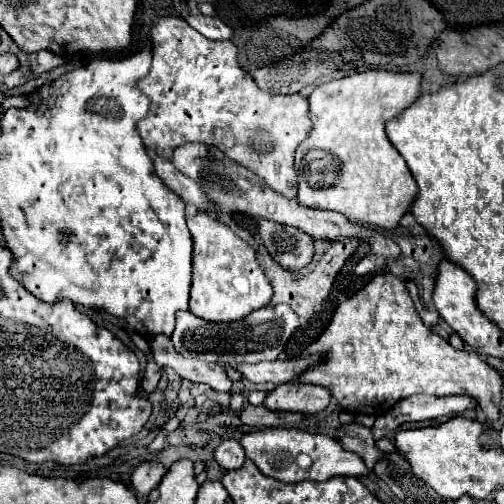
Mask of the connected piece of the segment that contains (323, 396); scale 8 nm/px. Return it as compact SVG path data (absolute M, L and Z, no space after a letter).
M288 381L276 385L264 401L264 407L270 411L298 411L298 413L316 413L326 409L330 401L330 391L318 385L304 385L300 381Z

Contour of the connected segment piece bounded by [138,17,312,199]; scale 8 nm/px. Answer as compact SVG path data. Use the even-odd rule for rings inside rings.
M180 17L156 19L152 25L152 67L148 77L140 81L140 89L152 99L152 107L138 123L138 133L144 145L156 155L170 159L172 151L184 143L208 143L224 151L232 161L260 175L272 191L296 199L296 171L292 163L296 147L308 137L308 131L312 131L308 99L300 93L272 95L262 91L252 75L238 65L238 47L232 41L210 41Z

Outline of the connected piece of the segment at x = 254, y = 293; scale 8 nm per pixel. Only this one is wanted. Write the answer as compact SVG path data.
M206 213L186 217L194 251L192 251L192 289L190 311L206 321L230 323L240 321L256 309L262 309L272 299L272 285L260 269L254 249L242 241L228 225L212 219Z

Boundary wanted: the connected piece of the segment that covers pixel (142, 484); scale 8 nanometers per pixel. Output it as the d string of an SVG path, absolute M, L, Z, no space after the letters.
M144 461L142 465L138 465L134 469L134 473L130 475L132 487L140 493L140 495L148 495L162 479L162 475L166 473L166 467L160 463L160 473L158 473L158 463L156 461Z

